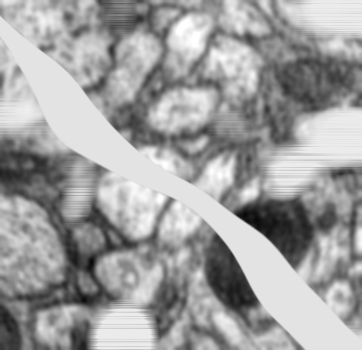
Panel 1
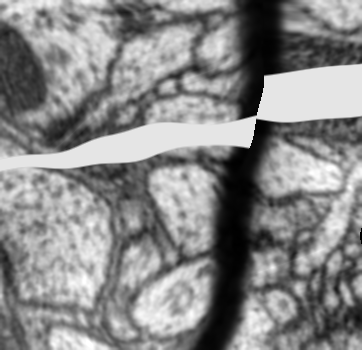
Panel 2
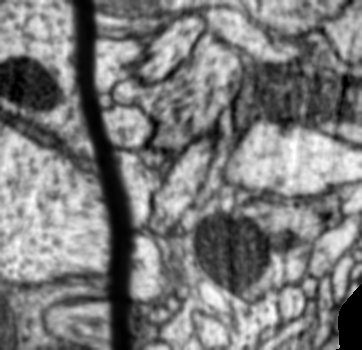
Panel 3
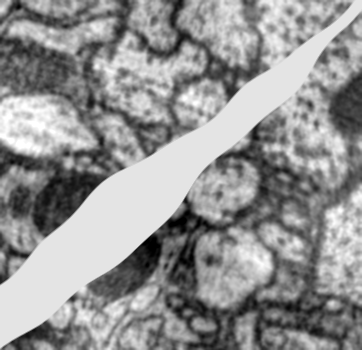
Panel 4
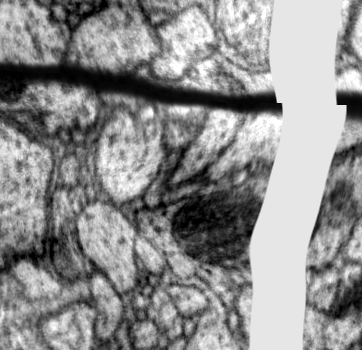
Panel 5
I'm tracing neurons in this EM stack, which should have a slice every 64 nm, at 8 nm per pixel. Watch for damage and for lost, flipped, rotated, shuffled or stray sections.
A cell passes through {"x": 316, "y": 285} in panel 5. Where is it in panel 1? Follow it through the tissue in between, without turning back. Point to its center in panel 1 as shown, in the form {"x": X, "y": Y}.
{"x": 340, "y": 300}

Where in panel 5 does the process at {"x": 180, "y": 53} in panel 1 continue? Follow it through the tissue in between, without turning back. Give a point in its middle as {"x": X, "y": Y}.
{"x": 194, "y": 36}

